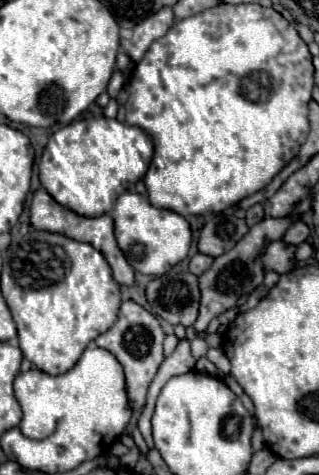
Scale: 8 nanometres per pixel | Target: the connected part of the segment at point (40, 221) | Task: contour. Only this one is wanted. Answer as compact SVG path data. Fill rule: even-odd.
M39 188L35 194L33 194L33 200L31 200L31 226L37 228L37 230L47 230L47 232L59 232L59 234L65 234L77 242L87 242L91 244L95 250L99 250L105 260L109 262L111 270L113 270L113 278L117 284L123 284L123 286L131 286L135 282L135 270L129 266L129 262L125 260L123 252L119 250L117 246L117 240L113 236L113 218L109 214L103 214L103 216L97 216L97 218L87 218L87 216L79 216L75 214L73 210L57 204L43 188Z

